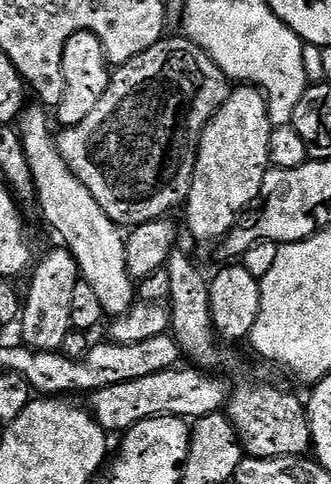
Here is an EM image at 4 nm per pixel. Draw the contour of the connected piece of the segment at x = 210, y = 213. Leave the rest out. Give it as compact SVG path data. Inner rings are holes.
M252 86L234 87L223 102L223 106L219 106L217 113L207 122L199 142L189 199L183 205L185 224L199 243L209 244L212 240L214 242L224 240L226 233L236 226L246 209L260 196L263 178L271 167L267 146L271 143L271 130L274 127L273 121L269 118L265 93Z

